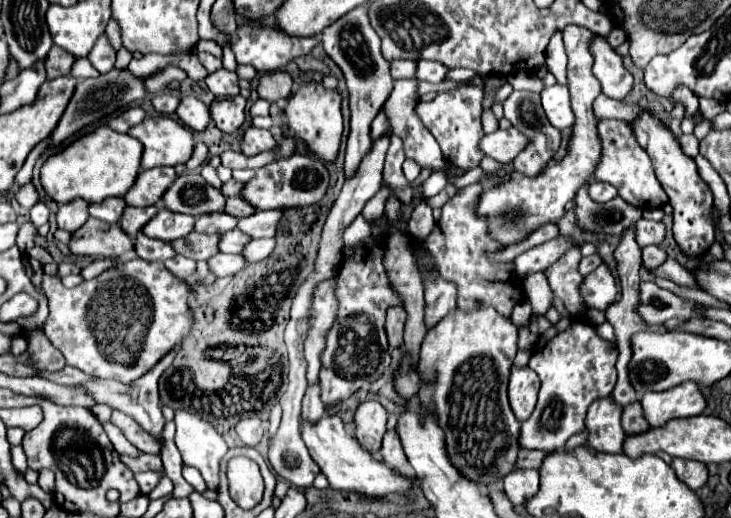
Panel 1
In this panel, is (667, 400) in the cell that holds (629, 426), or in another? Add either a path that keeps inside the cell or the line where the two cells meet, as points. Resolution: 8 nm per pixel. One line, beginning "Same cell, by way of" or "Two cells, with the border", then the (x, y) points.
Two cells, with the border (640, 399), (642, 407), (645, 409), (646, 419), (648, 420), (648, 423), (651, 425), (651, 427)

